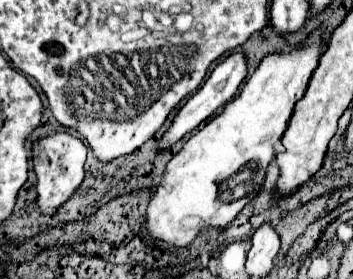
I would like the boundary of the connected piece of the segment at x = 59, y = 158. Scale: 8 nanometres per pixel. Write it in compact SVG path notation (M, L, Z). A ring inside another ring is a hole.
M58 130L54 134L42 136L36 142L32 142L32 164L34 164L34 172L38 176L38 206L42 212L56 212L60 204L64 204L74 190L78 188L78 184L84 178L84 162L86 162L86 144L72 136L68 130Z

